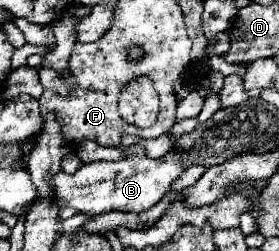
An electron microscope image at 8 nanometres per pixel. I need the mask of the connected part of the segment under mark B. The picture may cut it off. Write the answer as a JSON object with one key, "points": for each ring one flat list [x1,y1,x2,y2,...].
{"points":[[129,147,127,157,121,161,97,161,83,165,77,173,57,173,47,179,57,193,61,207,73,207,87,217,95,217,107,211,143,211,161,201,169,191,171,183,183,173,181,161,175,159,173,153,167,153,161,159,145,157,141,147]]}

